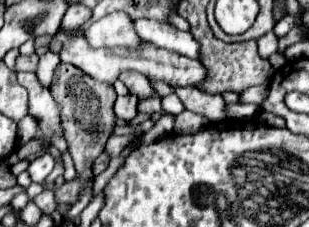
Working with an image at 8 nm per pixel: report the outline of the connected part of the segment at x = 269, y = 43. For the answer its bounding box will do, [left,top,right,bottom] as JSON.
[257,30,277,58]

